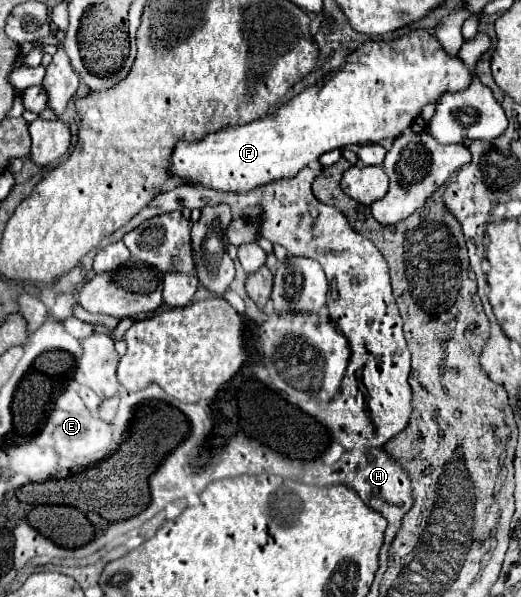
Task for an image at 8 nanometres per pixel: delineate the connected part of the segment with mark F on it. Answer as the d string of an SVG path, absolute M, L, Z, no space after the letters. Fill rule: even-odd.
M414 31L394 41L368 41L348 57L340 71L292 97L284 107L276 109L274 115L270 113L240 127L224 127L218 133L208 133L200 141L178 141L170 157L168 175L178 177L182 185L206 187L224 193L248 193L272 181L294 177L300 169L308 167L310 161L318 161L332 149L396 139L412 125L426 103L436 103L442 93L460 91L468 87L468 83L470 75L466 67L462 67L462 61L448 57L438 39L426 31Z

